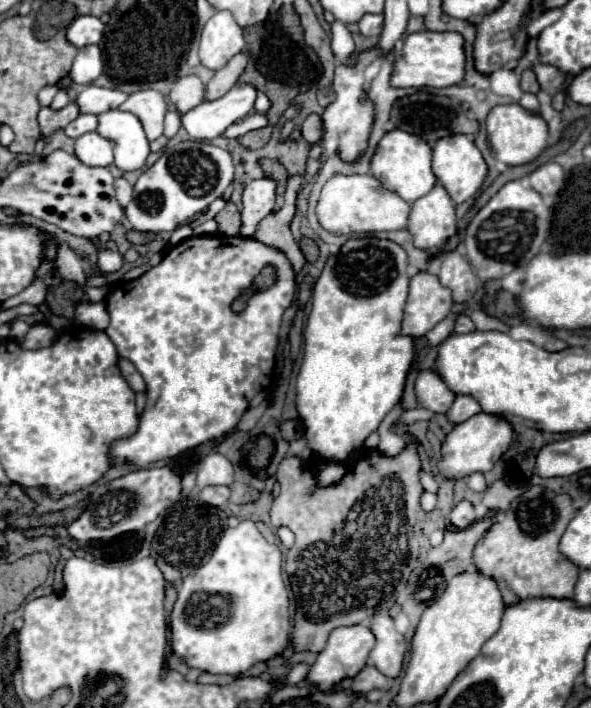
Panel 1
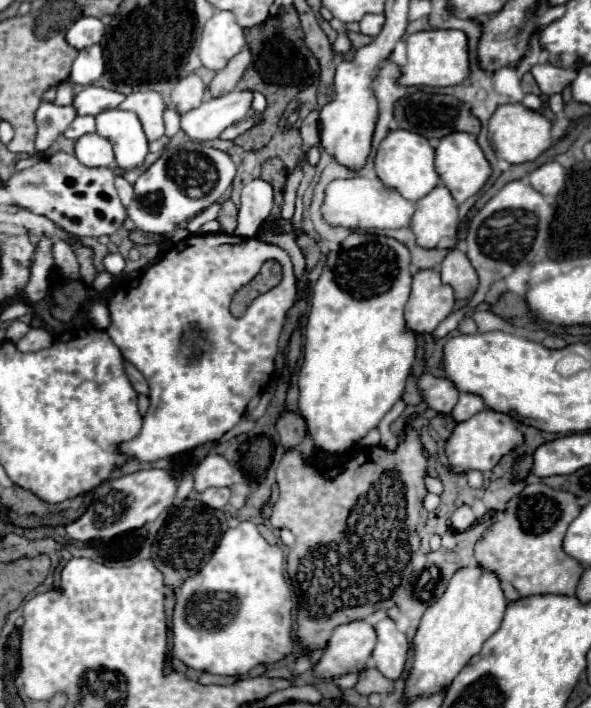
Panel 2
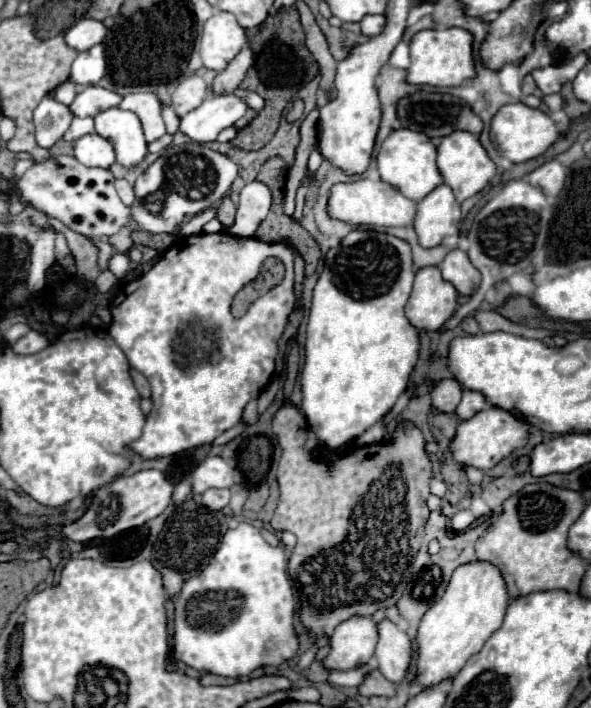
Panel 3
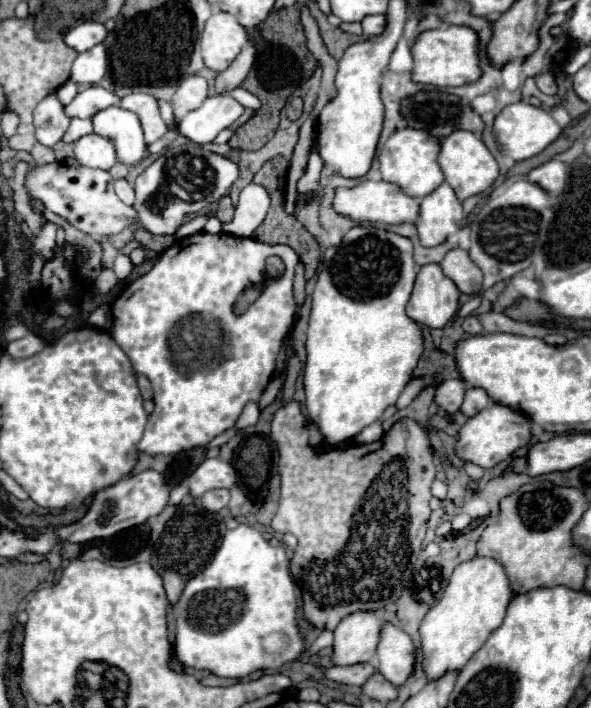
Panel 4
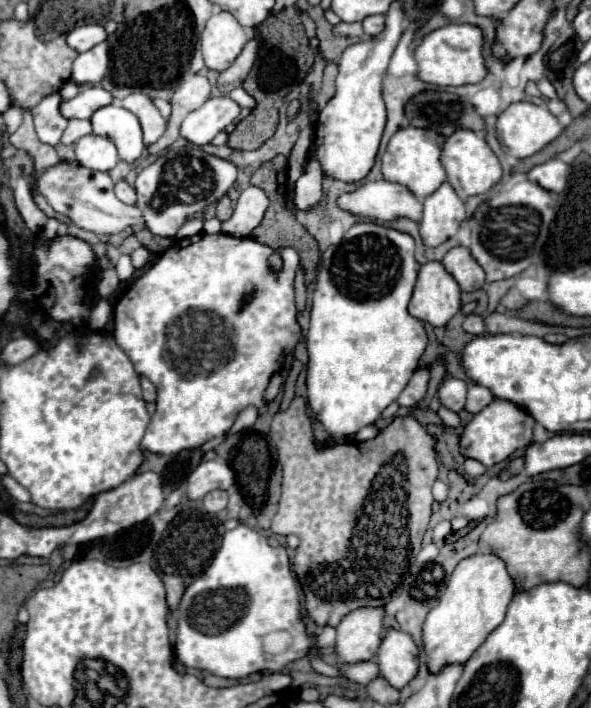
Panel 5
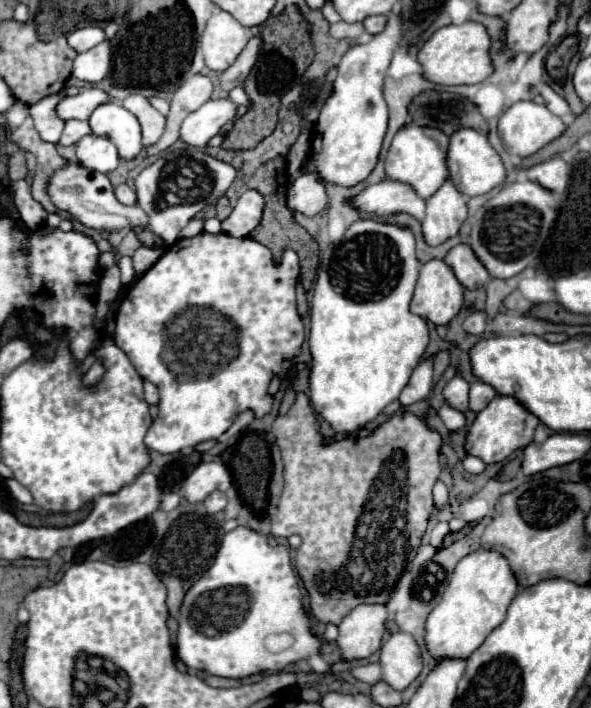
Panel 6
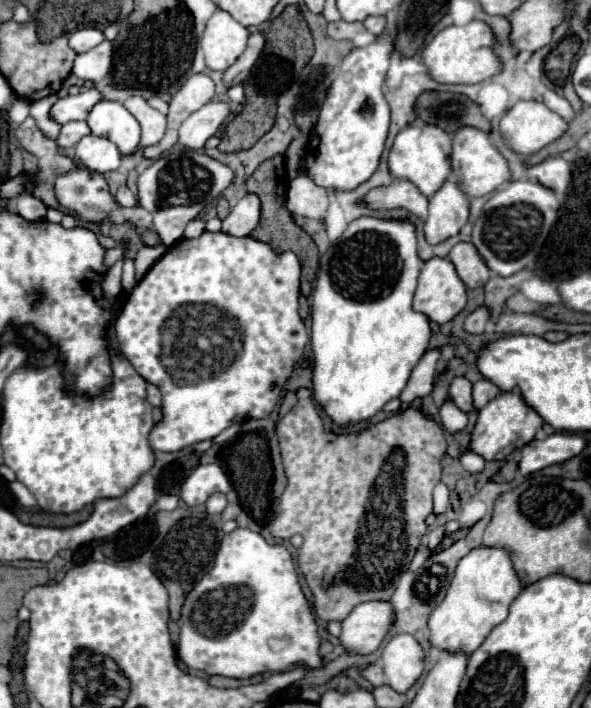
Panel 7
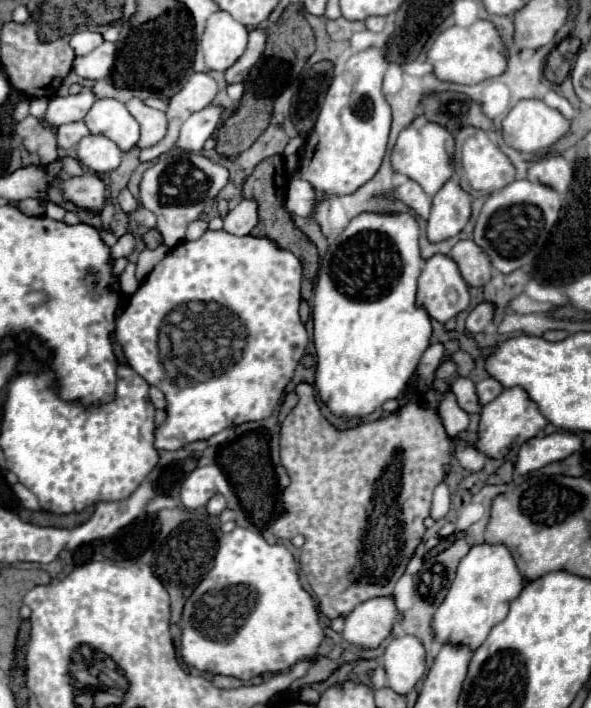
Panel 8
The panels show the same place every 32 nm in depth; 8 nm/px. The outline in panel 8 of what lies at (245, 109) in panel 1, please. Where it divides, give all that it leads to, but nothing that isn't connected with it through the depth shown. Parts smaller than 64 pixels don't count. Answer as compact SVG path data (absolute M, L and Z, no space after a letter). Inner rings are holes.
M206 106L202 112L194 112L180 128L180 136L176 140L176 148L186 152L200 152L204 142L214 134L218 122L222 118L220 106Z

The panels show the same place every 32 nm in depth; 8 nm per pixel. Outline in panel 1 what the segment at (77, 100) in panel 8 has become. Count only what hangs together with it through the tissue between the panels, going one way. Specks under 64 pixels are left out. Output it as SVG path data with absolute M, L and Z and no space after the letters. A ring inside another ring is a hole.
M86 86L78 98L76 104L80 108L80 114L102 114L106 110L114 110L118 108L122 102L126 100L124 92L118 90L108 90L108 88L100 88L100 86Z

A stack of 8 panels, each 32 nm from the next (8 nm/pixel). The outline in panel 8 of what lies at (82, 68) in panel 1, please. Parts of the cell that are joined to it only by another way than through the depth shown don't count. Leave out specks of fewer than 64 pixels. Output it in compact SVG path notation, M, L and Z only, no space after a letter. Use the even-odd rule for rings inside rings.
M102 42L92 54L84 58L76 58L74 72L82 78L100 80L114 66L114 58L116 58L116 46L112 42Z

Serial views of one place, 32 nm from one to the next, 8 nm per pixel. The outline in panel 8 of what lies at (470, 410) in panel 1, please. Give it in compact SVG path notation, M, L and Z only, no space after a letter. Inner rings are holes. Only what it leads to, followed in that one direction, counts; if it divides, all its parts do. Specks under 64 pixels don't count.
M492 376L490 378L484 378L482 382L478 382L476 388L478 388L478 398L482 400L482 404L492 402L504 390L504 386L496 378L492 378Z

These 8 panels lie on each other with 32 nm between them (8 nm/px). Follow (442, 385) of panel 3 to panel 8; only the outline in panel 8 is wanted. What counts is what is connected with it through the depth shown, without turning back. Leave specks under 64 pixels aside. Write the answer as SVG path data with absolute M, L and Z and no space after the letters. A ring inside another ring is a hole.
M454 378L452 392L456 394L460 408L466 410L468 414L482 412L482 404L480 404L478 394L476 394L476 384L470 378Z

